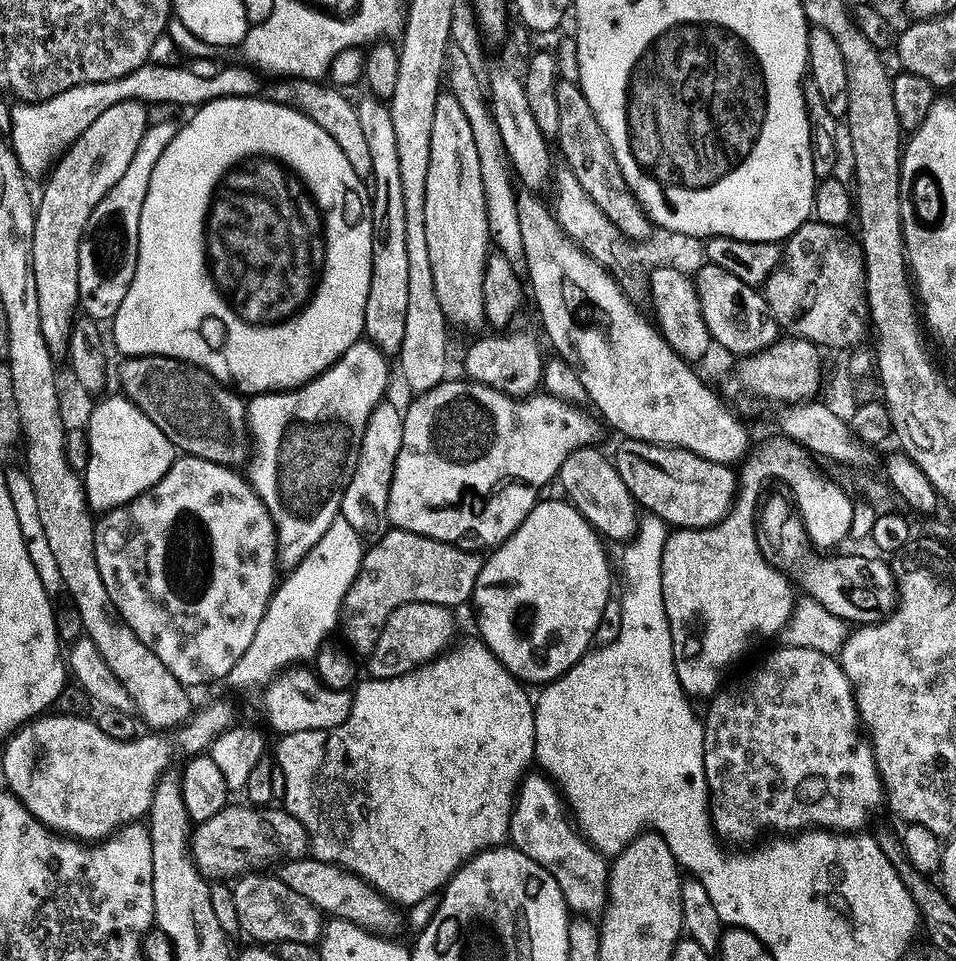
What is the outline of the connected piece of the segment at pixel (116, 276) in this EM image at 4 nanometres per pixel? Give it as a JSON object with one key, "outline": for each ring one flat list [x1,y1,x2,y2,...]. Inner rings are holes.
{"outline":[[175,119,149,124,146,134,142,134,138,154,134,154,126,174,122,174,118,186,111,188,94,206,94,212,86,222,82,242,78,246,79,307,97,322,111,321,133,281,134,270,138,266,138,222,142,202,146,198,146,190,150,190,150,174,154,174,154,166,158,158,162,158,162,150,170,146,177,127]]}

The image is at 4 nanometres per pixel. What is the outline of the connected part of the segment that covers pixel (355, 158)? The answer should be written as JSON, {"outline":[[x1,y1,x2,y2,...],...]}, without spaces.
{"outline":[[286,80,281,84,283,86,267,85,264,90,265,99,296,107,300,112,306,113,322,130,330,134,334,142,338,142,338,146,342,146,342,154,350,157,350,166,354,166,354,174,358,174,361,178,371,177,368,157,370,149,366,146,366,138,359,126,356,107,350,100,348,102,343,95,345,93,335,87,310,80]]}

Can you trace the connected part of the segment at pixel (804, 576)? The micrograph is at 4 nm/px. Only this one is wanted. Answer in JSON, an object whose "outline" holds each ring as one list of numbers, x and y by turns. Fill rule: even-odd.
{"outline":[[787,495,784,496,772,496,768,501,765,499,758,508,756,537,764,557,775,568,793,568,796,571,795,583,800,583,811,599,826,606,826,610,830,610,849,625,871,626,890,616,897,604,895,571,891,567,888,569,882,561,875,560,872,556,816,554,811,560,808,557,810,541,804,529,804,522,799,515,794,514,793,501]]}

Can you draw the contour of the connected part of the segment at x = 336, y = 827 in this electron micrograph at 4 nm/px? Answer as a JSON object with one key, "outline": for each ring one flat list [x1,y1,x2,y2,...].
{"outline":[[473,638,465,644,459,644,413,672,385,680,361,679,354,688,350,718,346,718,342,726,334,726,330,730,310,730,306,726,300,726,292,730,297,732,282,737,276,744,274,764,282,770,286,780,286,792,282,804,308,831,311,855,317,860,325,860,328,864,334,864,345,872,352,873,353,876,363,880,369,888,379,892,384,899,391,900,397,906,420,904,427,896,435,897,457,868,479,852,503,845,508,840,508,820,512,817,512,806,516,802,520,781,529,771,528,763,530,765,533,763,536,754,534,742,536,710,533,697,531,695,528,697,529,689,508,673,506,666,498,662,496,655,484,645,483,640]]}

